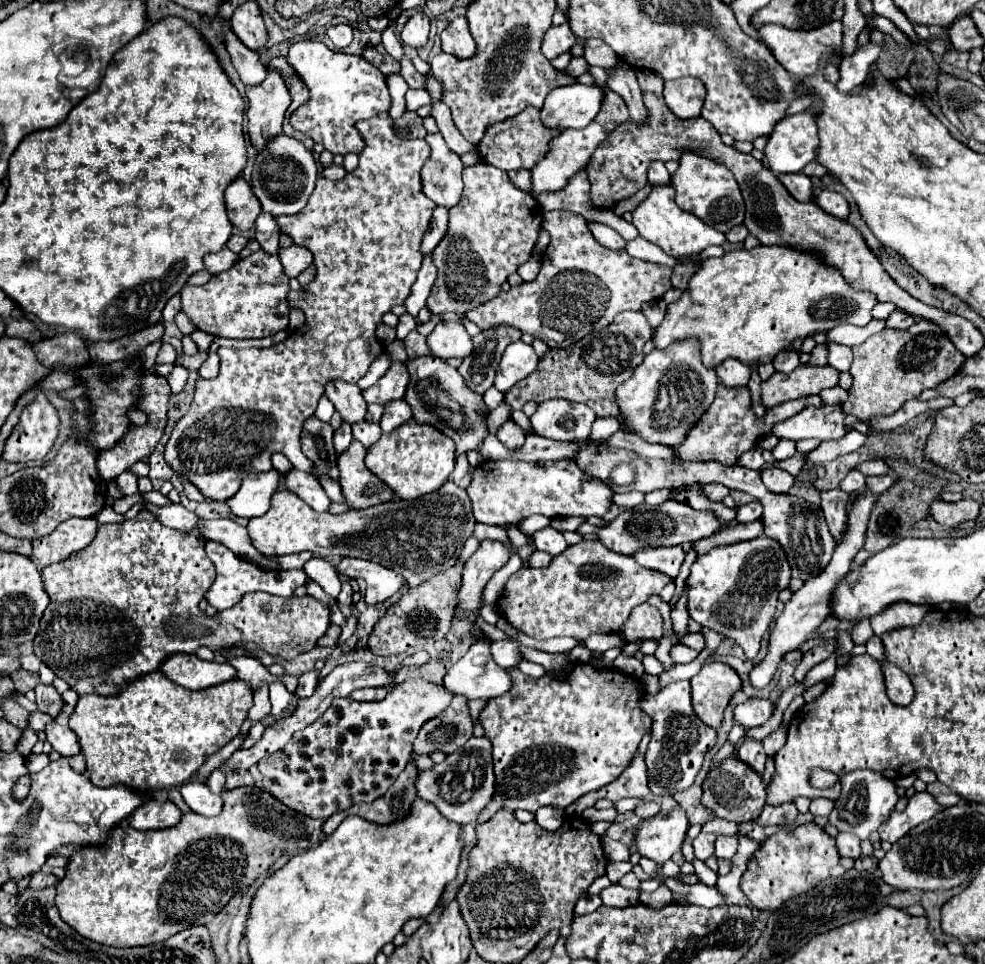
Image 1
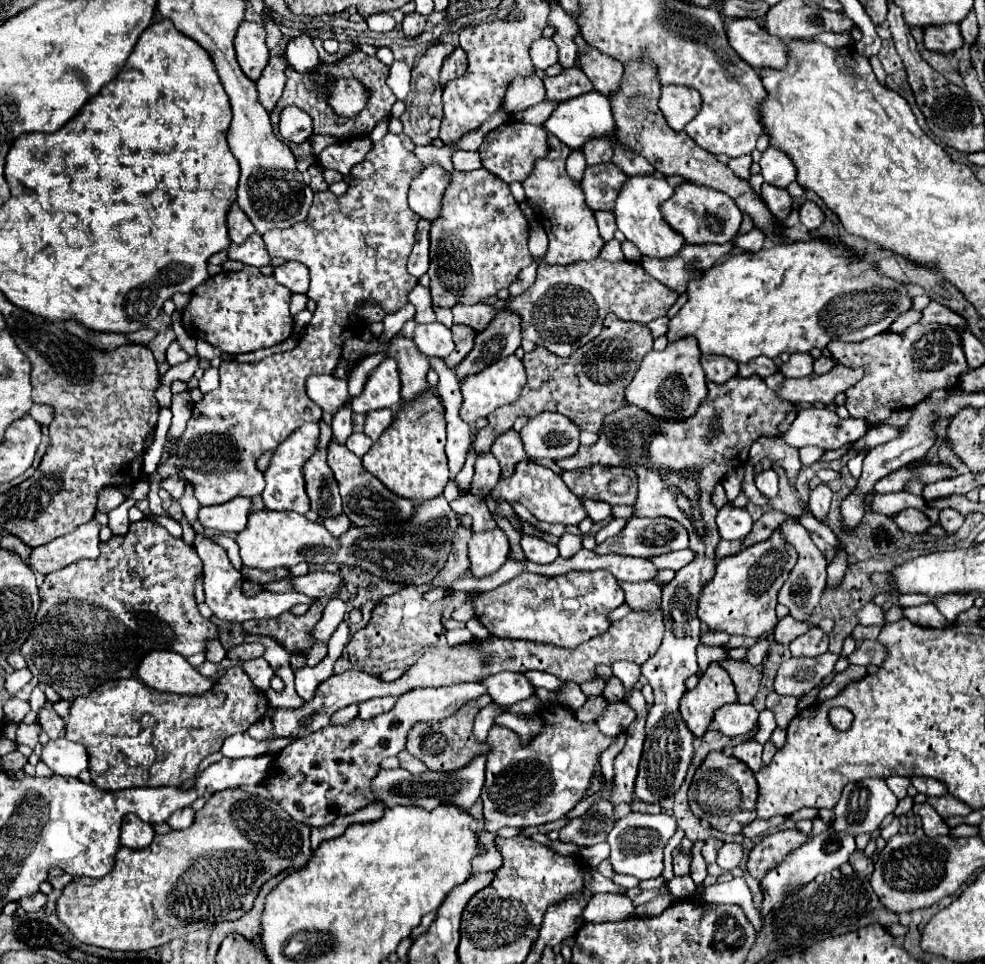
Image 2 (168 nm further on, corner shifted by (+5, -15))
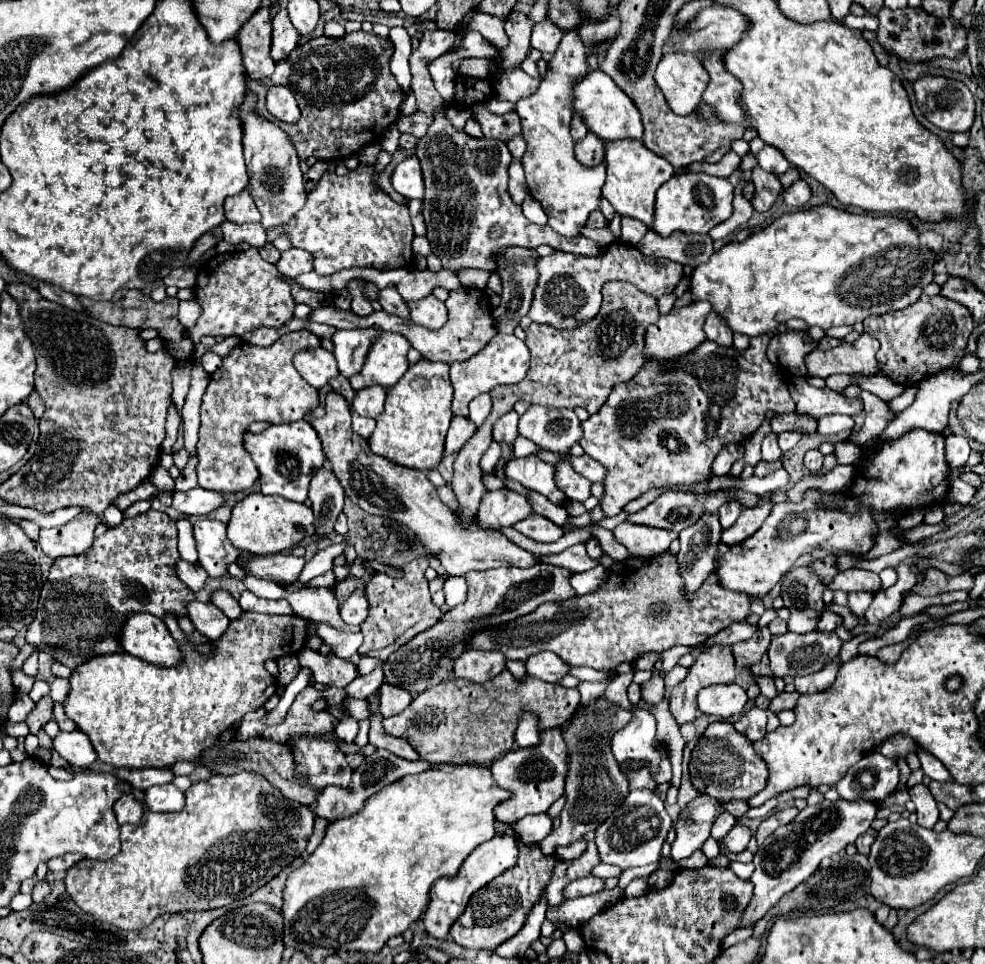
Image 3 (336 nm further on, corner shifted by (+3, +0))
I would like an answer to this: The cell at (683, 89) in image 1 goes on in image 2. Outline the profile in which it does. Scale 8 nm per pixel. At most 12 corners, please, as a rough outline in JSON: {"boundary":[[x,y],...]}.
{"boundary":[[661,86],[659,108],[683,130],[701,108],[689,86]]}

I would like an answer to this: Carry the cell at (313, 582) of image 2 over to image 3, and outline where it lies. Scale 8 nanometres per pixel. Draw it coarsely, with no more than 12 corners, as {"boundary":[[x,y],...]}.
{"boundary":[[253,555],[247,573],[295,583],[301,557]]}

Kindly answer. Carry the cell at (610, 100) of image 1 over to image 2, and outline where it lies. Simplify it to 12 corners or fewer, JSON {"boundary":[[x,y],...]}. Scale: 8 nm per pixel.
{"boundary":[[607,138],[583,146],[587,166],[611,162]]}

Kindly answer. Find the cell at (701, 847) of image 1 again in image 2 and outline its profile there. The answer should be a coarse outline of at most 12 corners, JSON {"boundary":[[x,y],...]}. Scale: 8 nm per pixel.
{"boundary":[[705,840],[701,854],[707,864],[717,860],[723,840]]}

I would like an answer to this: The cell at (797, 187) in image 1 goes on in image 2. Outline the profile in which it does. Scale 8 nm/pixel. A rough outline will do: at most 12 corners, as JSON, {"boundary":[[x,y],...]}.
{"boundary":[[763,182],[761,200],[783,220],[791,212],[793,200],[783,188]]}

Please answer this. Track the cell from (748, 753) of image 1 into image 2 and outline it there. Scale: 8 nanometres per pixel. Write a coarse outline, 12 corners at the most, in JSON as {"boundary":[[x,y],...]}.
{"boundary":[[743,740],[733,756],[759,772],[763,746],[757,740]]}

